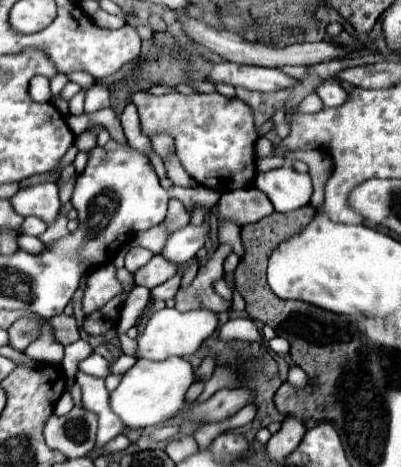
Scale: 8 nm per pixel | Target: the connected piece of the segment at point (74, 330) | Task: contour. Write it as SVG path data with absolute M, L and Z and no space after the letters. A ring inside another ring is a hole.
M59 314L49 320L50 325L54 328L54 337L62 345L68 346L80 338L80 330L78 330L76 320L72 316Z

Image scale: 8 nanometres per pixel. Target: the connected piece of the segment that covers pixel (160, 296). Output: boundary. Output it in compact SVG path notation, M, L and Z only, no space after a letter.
M180 264L178 266L178 274L174 276L174 278L170 278L168 282L164 282L164 284L160 284L160 286L156 286L154 290L152 290L152 298L154 298L154 302L156 300L162 300L162 302L166 302L166 300L170 300L170 298L174 298L174 294L176 294L176 290L180 288L180 278L182 278L182 270L184 270L184 266Z

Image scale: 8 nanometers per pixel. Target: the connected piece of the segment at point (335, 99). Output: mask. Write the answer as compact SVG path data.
M334 78L322 80L320 86L316 86L314 92L320 96L320 100L324 102L324 106L340 106L346 100L344 88Z

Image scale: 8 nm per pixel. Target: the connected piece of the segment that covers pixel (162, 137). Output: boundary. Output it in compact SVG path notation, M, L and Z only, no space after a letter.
M159 133L150 138L154 151L161 157L163 161L175 149L175 142L171 135L167 133Z

